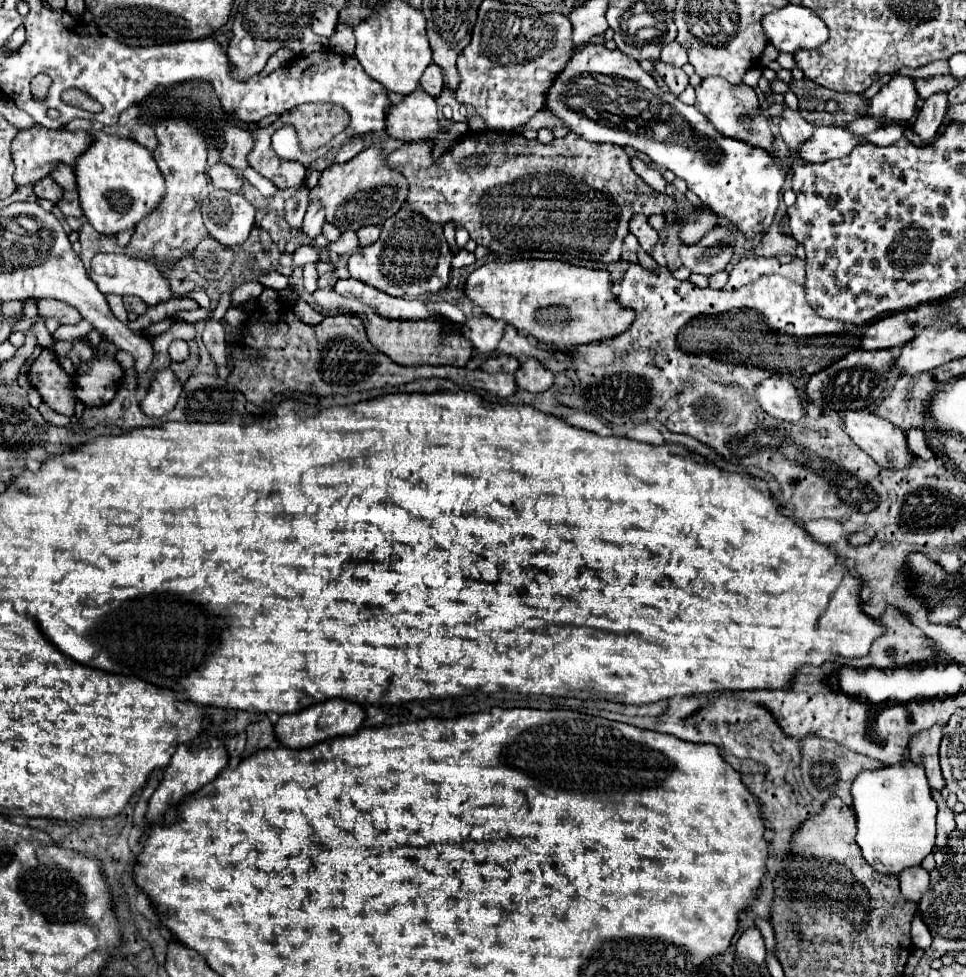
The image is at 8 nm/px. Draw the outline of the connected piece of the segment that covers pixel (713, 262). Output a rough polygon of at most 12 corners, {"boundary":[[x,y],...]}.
{"boundary":[[717,225],[701,241],[681,245],[681,263],[711,277],[725,271],[735,225]]}

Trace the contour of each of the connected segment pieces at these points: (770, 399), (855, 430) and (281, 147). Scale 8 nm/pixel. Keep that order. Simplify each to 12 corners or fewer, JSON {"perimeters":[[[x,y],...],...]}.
{"perimeters":[[[769,377],[757,401],[769,415],[795,423],[805,415],[795,385]],[[841,413],[847,435],[879,465],[915,459],[905,433],[873,413]],[[289,125],[273,135],[273,149],[283,159],[303,165],[325,155],[325,147],[305,153],[299,147],[295,131]]]}

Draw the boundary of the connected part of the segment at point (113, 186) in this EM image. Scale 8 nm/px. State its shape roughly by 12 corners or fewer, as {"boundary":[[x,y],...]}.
{"boundary":[[97,131],[73,169],[93,229],[135,227],[165,195],[151,151]]}

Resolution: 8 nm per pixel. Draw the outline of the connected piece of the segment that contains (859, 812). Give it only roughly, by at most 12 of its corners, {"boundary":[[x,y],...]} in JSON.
{"boundary":[[921,763],[851,785],[857,845],[899,875],[935,849],[937,803]]}

